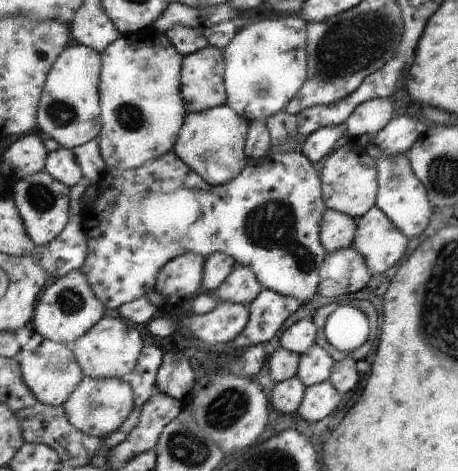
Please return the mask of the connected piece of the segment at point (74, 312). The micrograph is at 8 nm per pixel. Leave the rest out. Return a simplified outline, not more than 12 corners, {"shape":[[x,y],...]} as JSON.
{"shape":[[84,270],[42,292],[30,328],[74,346],[108,306]]}

